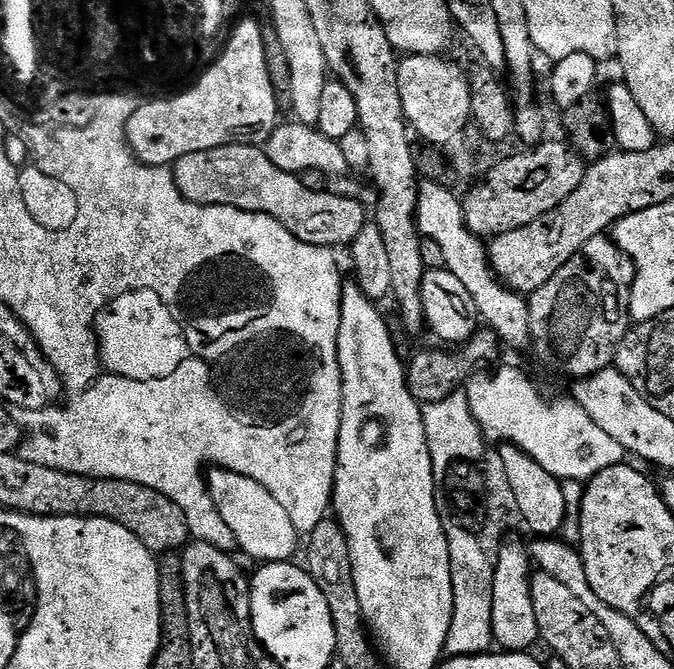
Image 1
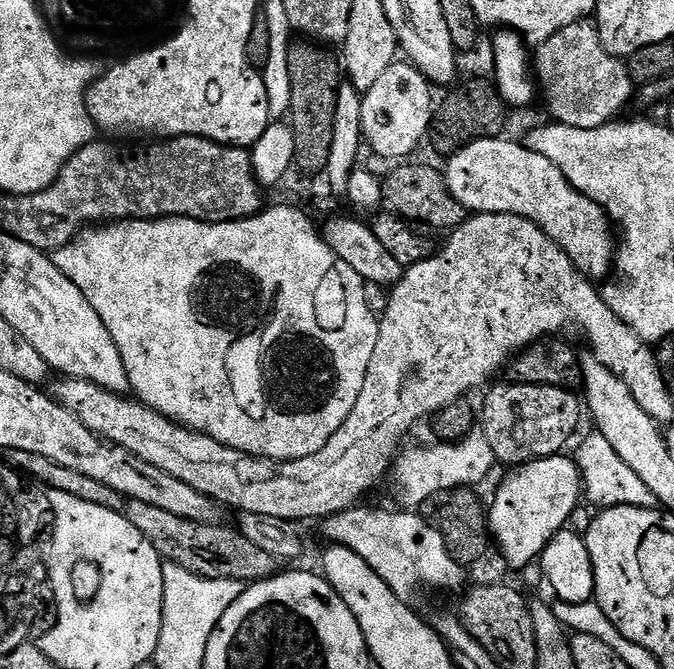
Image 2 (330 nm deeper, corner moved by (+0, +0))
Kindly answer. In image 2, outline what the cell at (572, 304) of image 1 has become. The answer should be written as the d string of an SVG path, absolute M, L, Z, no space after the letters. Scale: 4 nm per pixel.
M507 383L498 385L489 394L484 400L484 412L482 408L482 431L486 442L490 442L490 450L494 450L497 461L501 465L519 466L528 463L529 460L547 460L563 453L560 451L571 442L572 435L575 434L576 427L580 424L581 397L575 391L566 388Z

